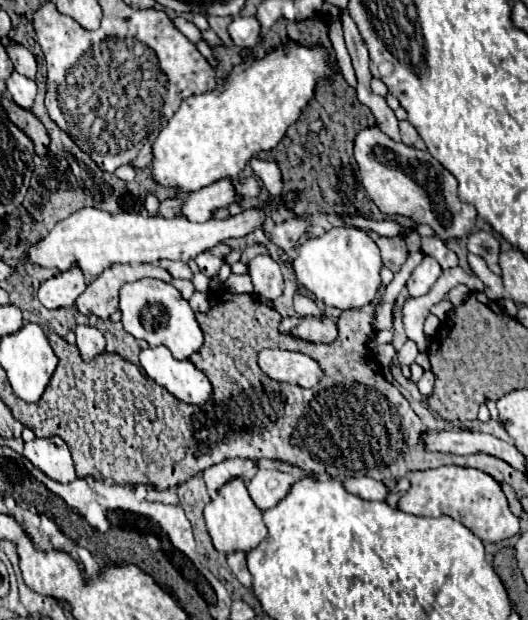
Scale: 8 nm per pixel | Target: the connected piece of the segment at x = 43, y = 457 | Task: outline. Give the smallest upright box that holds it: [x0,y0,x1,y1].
[23,436,77,482]

